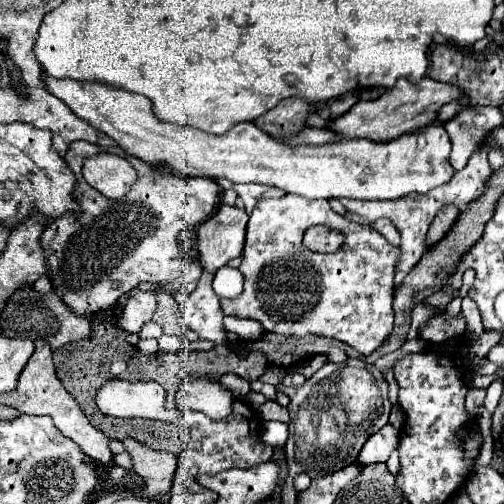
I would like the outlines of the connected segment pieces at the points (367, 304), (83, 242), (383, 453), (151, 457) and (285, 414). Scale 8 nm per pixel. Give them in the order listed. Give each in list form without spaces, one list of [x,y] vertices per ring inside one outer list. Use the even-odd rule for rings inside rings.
[[[286,194],[278,200],[260,200],[254,212],[250,214],[244,260],[240,272],[244,274],[244,290],[236,298],[220,298],[220,306],[228,316],[240,316],[258,320],[264,332],[274,332],[284,338],[304,338],[308,334],[336,338],[360,354],[374,352],[394,328],[394,264],[398,262],[400,250],[388,240],[360,224],[348,222],[344,216],[336,214],[328,200],[306,200],[302,196]],[[324,224],[344,232],[346,244],[336,254],[318,254],[302,246],[302,236],[308,226]],[[312,294],[318,294],[316,304],[312,306]]]
[[[74,142],[74,144],[70,144],[64,160],[70,166],[70,170],[76,174],[74,196],[78,198],[78,204],[82,206],[84,212],[80,218],[74,218],[72,214],[56,218],[54,222],[50,222],[44,228],[44,232],[40,236],[40,244],[44,250],[44,258],[46,258],[46,276],[50,278],[52,290],[60,296],[60,300],[74,314],[88,318],[96,312],[112,308],[122,294],[132,292],[142,282],[152,282],[152,284],[164,286],[164,284],[176,280],[182,274],[184,264],[186,264],[186,260],[180,252],[178,236],[186,228],[202,224],[212,216],[212,212],[216,210],[216,206],[220,202],[220,186],[210,178],[182,178],[176,174],[162,174],[162,172],[150,168],[146,162],[142,162],[138,158],[130,158],[120,146],[102,148],[102,146],[90,144],[90,142]],[[98,152],[122,156],[138,172],[136,182],[132,184],[130,192],[124,198],[120,198],[120,200],[106,198],[96,188],[90,188],[90,184],[82,178],[84,160]]]
[[[386,424],[382,430],[378,430],[374,436],[370,436],[358,456],[358,462],[364,464],[378,464],[388,462],[392,450],[398,444],[398,430],[390,424]]]
[[[126,438],[122,444],[126,446],[126,452],[132,456],[132,470],[144,478],[148,498],[156,498],[160,494],[170,492],[178,456],[172,452],[150,450],[130,438]]]
[[[267,401],[258,409],[264,421],[280,421],[286,424],[290,423],[290,415],[287,408],[280,406],[275,401]]]

